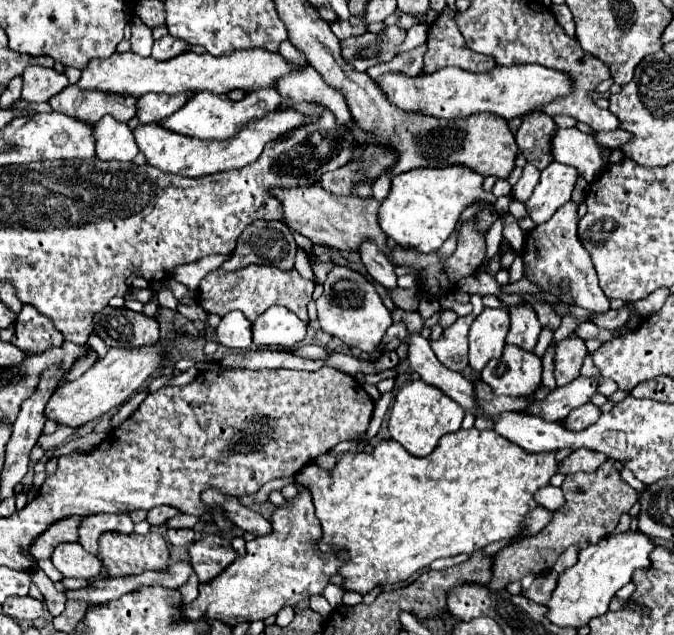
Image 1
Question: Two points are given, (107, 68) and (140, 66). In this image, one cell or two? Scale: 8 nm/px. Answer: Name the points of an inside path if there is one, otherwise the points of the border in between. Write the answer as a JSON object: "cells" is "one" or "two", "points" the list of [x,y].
{"cells":"one","points":[[123,68]]}

